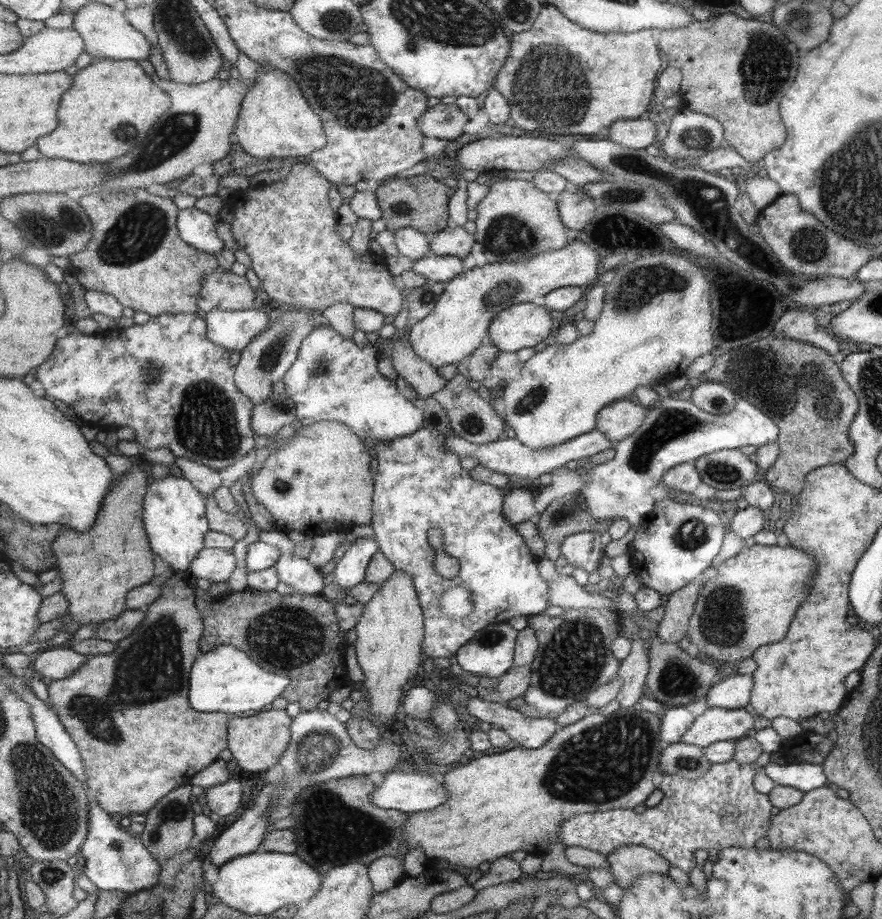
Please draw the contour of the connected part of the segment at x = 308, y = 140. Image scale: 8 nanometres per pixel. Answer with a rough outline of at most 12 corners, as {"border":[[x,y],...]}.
{"border":[[266,64],[235,132],[261,160],[299,161],[328,145],[292,75]]}

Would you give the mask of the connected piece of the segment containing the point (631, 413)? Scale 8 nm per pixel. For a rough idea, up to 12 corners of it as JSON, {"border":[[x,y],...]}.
{"border":[[633,398],[606,404],[595,428],[609,442],[624,441],[644,421]]}

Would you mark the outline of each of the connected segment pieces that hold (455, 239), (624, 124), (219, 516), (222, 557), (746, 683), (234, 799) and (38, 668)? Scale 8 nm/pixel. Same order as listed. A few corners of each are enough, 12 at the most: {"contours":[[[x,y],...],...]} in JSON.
{"contours":[[[463,227],[428,237],[429,252],[464,259],[474,237]],[[617,119],[607,139],[623,148],[645,149],[653,142],[649,120]],[[214,495],[205,496],[210,530],[244,540],[242,517],[221,510]],[[205,547],[190,574],[220,585],[237,568],[233,549]],[[737,673],[715,683],[708,708],[743,709],[752,675]],[[237,780],[205,791],[210,811],[233,814],[243,804]],[[69,645],[36,653],[36,675],[69,678],[87,655]]]}

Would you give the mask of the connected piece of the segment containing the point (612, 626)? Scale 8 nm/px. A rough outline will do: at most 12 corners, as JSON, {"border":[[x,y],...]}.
{"border":[[617,611],[527,617],[530,683],[504,705],[554,720],[617,679]]}

